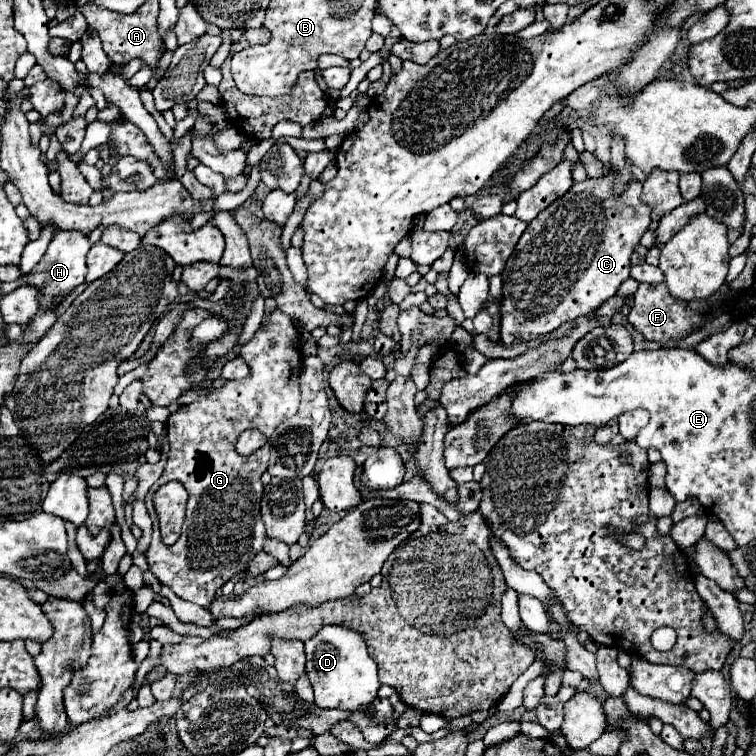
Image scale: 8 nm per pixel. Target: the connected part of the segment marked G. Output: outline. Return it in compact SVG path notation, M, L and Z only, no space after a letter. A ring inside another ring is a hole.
M275 307L267 321L261 323L261 327L255 331L255 335L241 345L241 357L247 361L251 367L251 377L243 381L227 381L221 389L211 391L209 395L201 397L199 401L193 401L189 405L183 405L179 411L169 415L169 457L163 475L159 481L149 489L145 503L147 511L151 515L153 523L151 547L147 551L147 563L149 569L155 573L155 577L171 587L175 595L179 595L185 601L197 603L207 609L207 603L215 597L215 591L229 581L233 575L239 575L247 569L249 561L263 549L263 539L265 539L265 525L259 513L259 501L263 495L263 483L261 475L267 469L269 463L269 451L271 445L263 445L251 455L239 455L235 451L237 437L245 429L257 429L261 431L267 439L273 435L273 431L289 417L293 417L299 409L301 401L301 383L299 383L299 373L303 365L303 357L299 351L299 331L293 325L291 317L283 313L279 307ZM167 481L181 481L189 493L187 501L187 511L185 511L185 521L183 521L183 531L181 537L175 545L165 545L161 541L159 533L159 519L153 507L153 495L155 491L165 485Z

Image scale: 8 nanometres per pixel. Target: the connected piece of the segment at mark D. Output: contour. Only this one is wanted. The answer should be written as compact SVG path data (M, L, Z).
M323 625L311 639L305 641L307 675L315 691L317 707L339 707L355 711L369 705L379 691L377 665L367 651L365 637L353 629L341 625Z

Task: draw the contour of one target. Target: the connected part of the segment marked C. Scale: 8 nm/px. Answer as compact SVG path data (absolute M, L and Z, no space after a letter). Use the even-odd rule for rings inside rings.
M607 171L603 177L573 183L561 199L543 209L527 225L501 273L505 297L501 303L501 341L505 345L511 345L515 339L527 341L549 333L565 321L599 309L629 277L631 255L651 223L651 207L641 201L641 181L637 179L631 179L623 193L615 193L615 175L615 171Z

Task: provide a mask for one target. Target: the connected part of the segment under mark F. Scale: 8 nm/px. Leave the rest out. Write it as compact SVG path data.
M639 283L639 289L633 295L633 309L627 319L637 331L645 335L645 339L657 341L657 343L679 341L685 335L689 335L693 327L705 321L705 317L689 311L687 303L679 303L679 299L671 299L665 283Z

